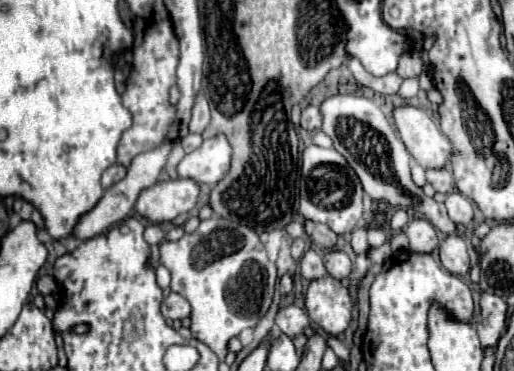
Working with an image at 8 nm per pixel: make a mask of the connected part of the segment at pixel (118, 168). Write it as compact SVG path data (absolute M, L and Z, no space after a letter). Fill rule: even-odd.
M113 164L113 166L109 166L109 168L103 172L101 186L103 186L103 188L109 188L111 184L115 184L115 182L123 180L123 178L125 178L125 174L127 174L127 170L125 170L121 164Z

